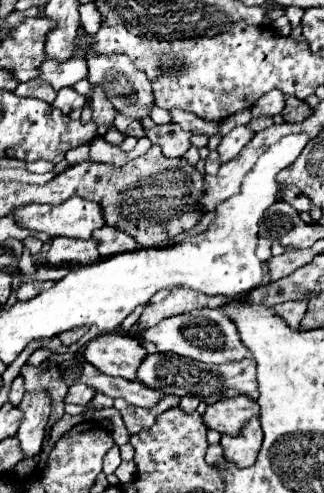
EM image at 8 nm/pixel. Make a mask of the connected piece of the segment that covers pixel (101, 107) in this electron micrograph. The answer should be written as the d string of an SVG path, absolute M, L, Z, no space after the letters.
M92 85L92 93L90 93L90 109L92 109L92 123L96 123L98 127L98 135L104 135L110 127L110 123L114 121L116 109L112 107L110 99L106 97L104 89L100 85Z

